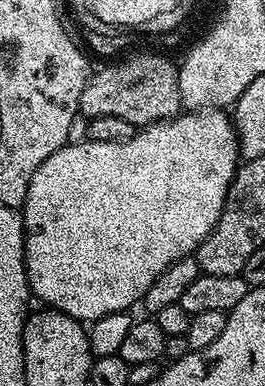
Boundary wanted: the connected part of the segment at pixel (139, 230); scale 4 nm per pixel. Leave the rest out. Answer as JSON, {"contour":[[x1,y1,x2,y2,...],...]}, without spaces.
{"contour":[[207,109,204,111,187,110,179,113,173,119,163,119,160,123,149,123,147,127,135,130,131,139,124,141,71,141,61,147,36,173,32,173,32,181,28,185,26,200,20,208,22,228,26,231,26,276,30,286,31,296,39,299,39,304,64,313,78,320,83,325,89,325,94,320,111,315,117,311,129,312,145,300,148,289,152,289,152,281,164,273,176,261,193,256,198,247,212,233,216,221,220,221,220,213,226,204,226,194,230,183,240,166,238,150,238,132,234,129,231,116,222,109]]}

